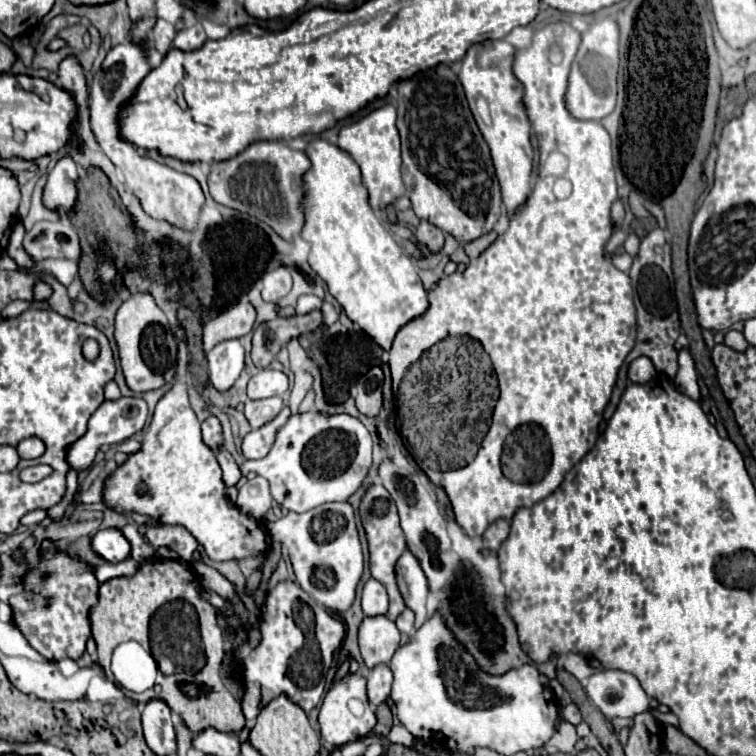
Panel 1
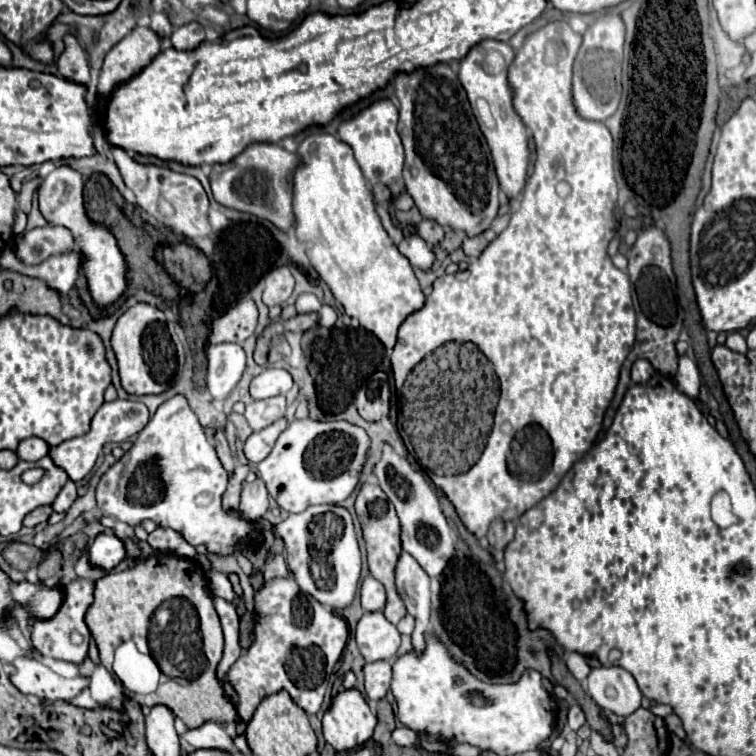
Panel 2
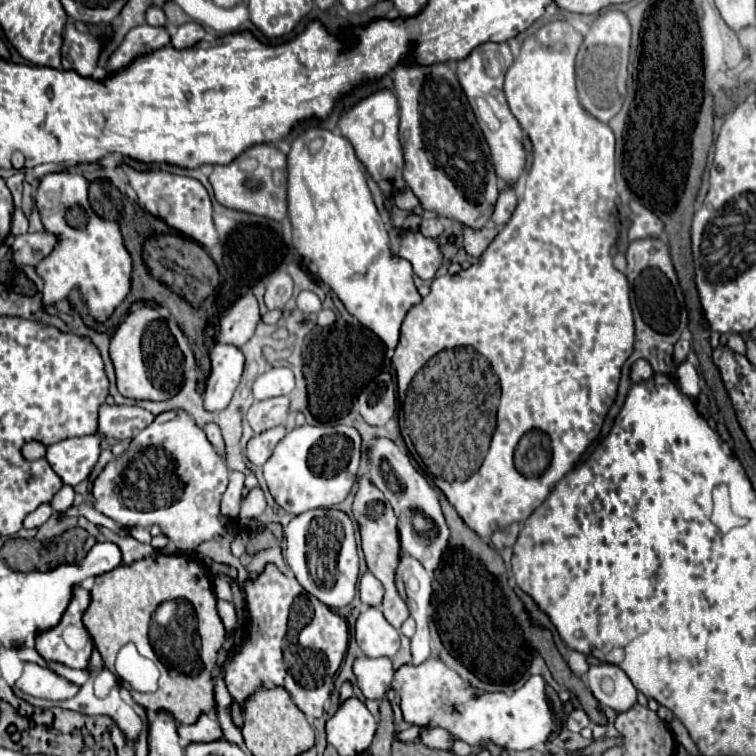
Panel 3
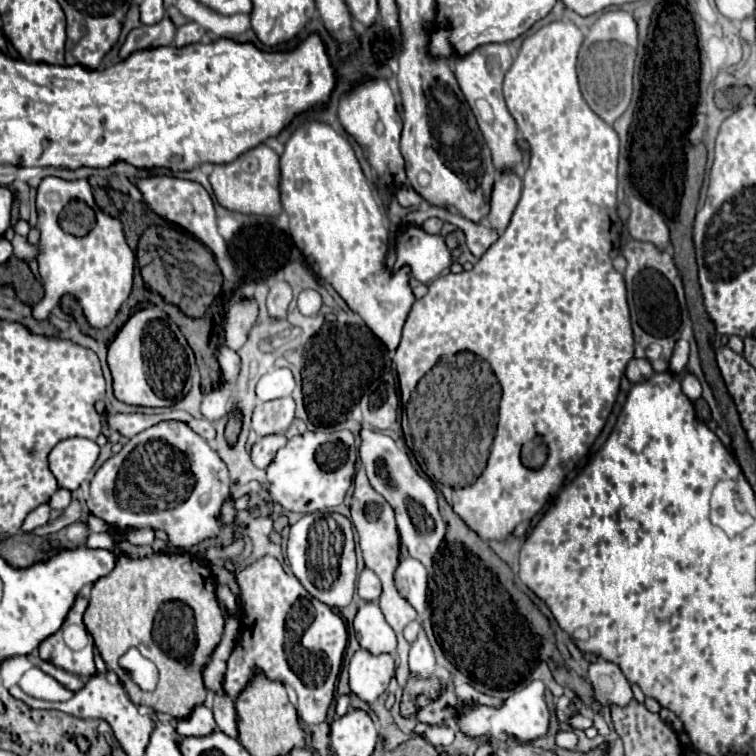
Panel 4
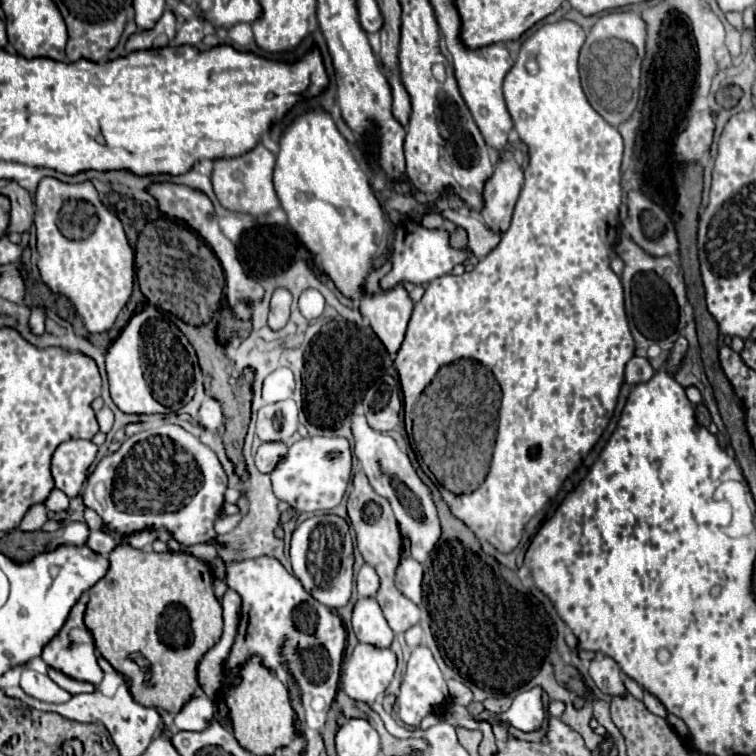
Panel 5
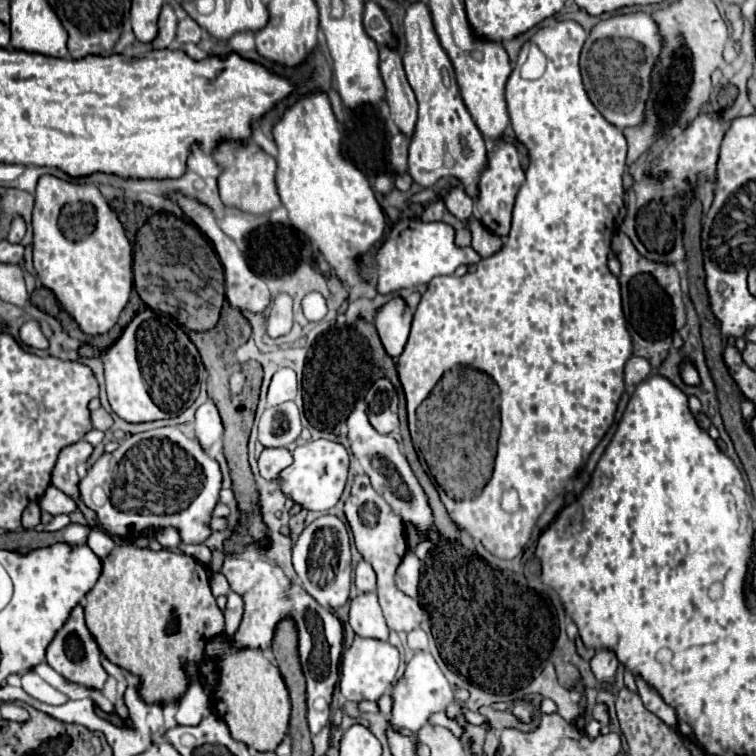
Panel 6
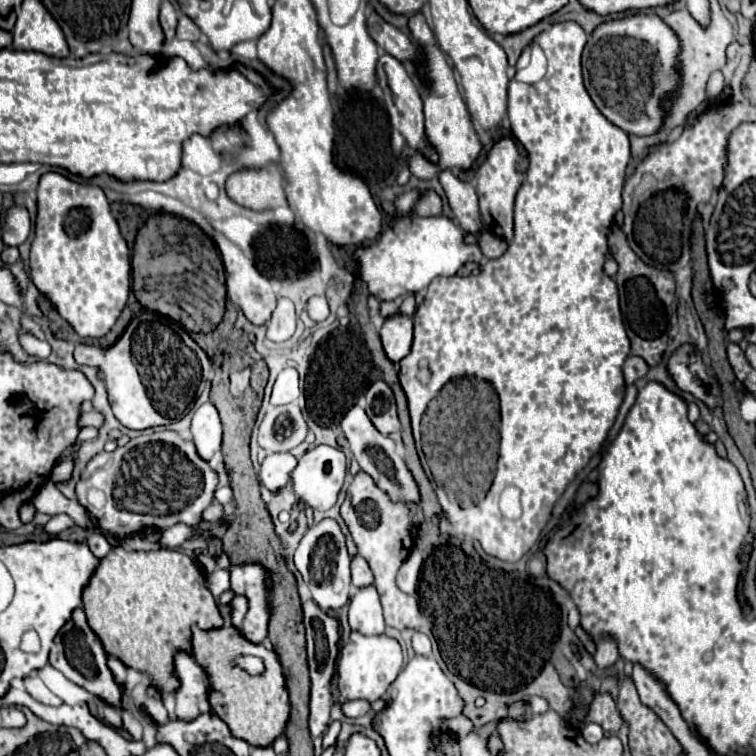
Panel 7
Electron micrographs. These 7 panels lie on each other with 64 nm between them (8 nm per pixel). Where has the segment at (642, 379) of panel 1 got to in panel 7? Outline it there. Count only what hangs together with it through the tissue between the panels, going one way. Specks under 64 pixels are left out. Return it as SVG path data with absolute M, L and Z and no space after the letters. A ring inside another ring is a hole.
M628 356L626 362L624 362L622 372L624 372L626 384L632 384L632 382L636 382L636 380L640 380L640 378L646 376L646 372L648 372L648 364L646 364L644 360L640 360L638 356Z

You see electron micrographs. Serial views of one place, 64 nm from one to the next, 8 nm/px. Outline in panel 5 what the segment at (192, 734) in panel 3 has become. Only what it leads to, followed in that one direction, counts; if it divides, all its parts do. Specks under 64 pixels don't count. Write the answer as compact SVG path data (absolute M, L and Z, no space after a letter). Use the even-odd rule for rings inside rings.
M198 690L176 714L174 724L176 724L176 730L204 730L212 720L212 716L214 716L212 700L206 698L202 690Z

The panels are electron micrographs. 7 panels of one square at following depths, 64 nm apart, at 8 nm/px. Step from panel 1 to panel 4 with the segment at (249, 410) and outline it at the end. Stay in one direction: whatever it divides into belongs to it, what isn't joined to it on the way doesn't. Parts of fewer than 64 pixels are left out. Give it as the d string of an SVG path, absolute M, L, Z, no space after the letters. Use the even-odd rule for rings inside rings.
M280 398L258 404L252 416L252 430L258 436L286 434L296 418L294 412L296 412L296 404L292 398Z

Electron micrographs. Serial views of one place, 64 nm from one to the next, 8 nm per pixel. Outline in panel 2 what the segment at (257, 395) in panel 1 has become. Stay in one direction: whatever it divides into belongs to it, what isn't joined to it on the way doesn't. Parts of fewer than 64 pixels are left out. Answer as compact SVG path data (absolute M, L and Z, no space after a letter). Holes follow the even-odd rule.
M264 368L250 384L250 394L254 400L264 398L278 398L284 396L294 386L294 380L288 370L284 368Z

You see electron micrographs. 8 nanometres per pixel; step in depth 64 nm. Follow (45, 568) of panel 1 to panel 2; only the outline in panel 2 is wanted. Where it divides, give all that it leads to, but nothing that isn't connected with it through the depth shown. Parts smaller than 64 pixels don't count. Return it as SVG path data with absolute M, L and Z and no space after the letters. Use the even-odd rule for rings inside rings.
M72 580L72 582L64 584L64 592L66 592L66 600L62 602L62 608L58 610L58 614L52 620L42 620L42 622L36 620L34 622L34 626L32 626L32 646L42 656L50 656L50 658L56 658L56 660L66 660L66 662L72 662L72 664L82 664L84 658L88 656L88 642L84 642L80 646L72 646L68 636L70 636L72 630L78 630L78 632L82 632L82 636L86 640L90 638L88 626L84 622L84 614L94 600L94 596L92 596L94 584L84 582L84 580Z

